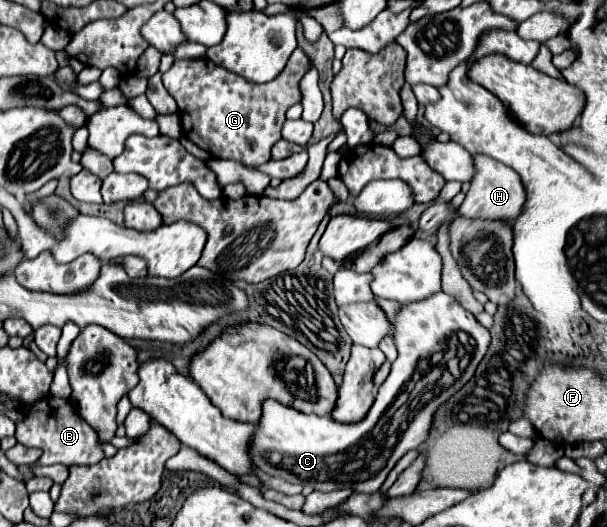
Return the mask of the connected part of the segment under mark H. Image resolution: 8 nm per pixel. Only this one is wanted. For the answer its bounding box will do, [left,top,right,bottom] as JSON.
[459,156,527,226]

